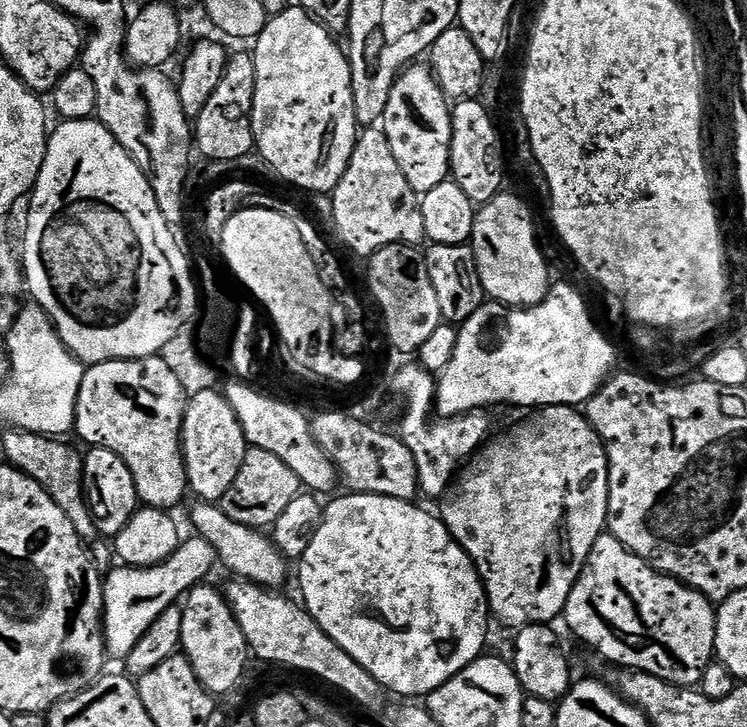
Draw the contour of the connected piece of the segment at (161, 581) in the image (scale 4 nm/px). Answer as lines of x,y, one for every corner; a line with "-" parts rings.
192,535
189,540
181,540
180,545
170,554
168,560
155,564
149,568
133,568
131,566
116,566
103,577
104,581
104,619
102,627
104,630
104,646
109,657
120,656
126,658
134,646
154,626
154,618
162,614
170,605
177,603
185,594
198,584
205,583
209,579
212,567
217,567
218,557
214,546
206,542
206,538

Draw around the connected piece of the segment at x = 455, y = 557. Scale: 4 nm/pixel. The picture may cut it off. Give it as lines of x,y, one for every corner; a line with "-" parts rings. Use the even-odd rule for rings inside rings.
358,492
358,493
355,493
355,494
343,494
343,495
344,495
344,496
340,496
340,495
337,495
337,496
336,496
336,497
335,497
335,498
332,498
332,499
336,499
336,498
337,498
337,500
332,500
332,501
330,501
330,502
329,502
329,501
327,501
327,504
326,504
326,507
325,507
325,510
324,510
324,519
323,519
323,520
321,520
321,521
320,521
320,525
319,525
319,526
318,526
318,530
317,530
317,531
316,531
316,533
315,533
315,534
314,534
314,538
310,538
310,546
306,546
306,554
305,554
305,555
304,555
304,556
301,556
301,557
300,557
300,559
299,559
299,561
298,561
298,567
300,567
300,596
301,596
301,598
300,598
300,597
299,597
299,599
300,599
300,600
301,600
301,601
302,601
302,604
303,604
303,607
305,607
305,608
307,608
307,609
308,609
308,612
309,612
309,614
311,614
311,616
312,616
312,617
313,617
313,618
314,618
314,622
318,622
318,626
319,626
319,627
320,627
320,628
321,628
321,629
322,629
322,631
323,631
323,632
324,632
324,633
326,633
326,634
327,634
327,635
328,635
328,637
330,637
330,639
332,639
332,641
334,641
334,643
335,643
335,644
337,644
337,645
338,645
338,646
342,646
342,650
346,650
346,654
350,654
350,658
354,658
354,662
358,662
358,663
359,663
359,664
361,664
361,666
362,666
362,667
364,667
364,668
365,668
365,670
367,670
367,672
369,672
369,673
370,673
370,674
371,674
371,675
372,675
372,676
373,676
373,678
374,678
374,679
375,679
375,680
377,680
377,682
378,682
378,683
380,683
380,687
381,687
381,689
384,689
384,690
387,690
387,691
388,691
388,688
389,688
389,690
390,690
390,691
392,691
392,692
397,692
397,694
398,694
398,695
400,695
400,696
412,696
412,697
408,697
408,698
424,698
424,697
427,697
427,695
428,695
428,693
430,693
430,692
433,692
433,691
434,691
434,690
438,690
438,686
442,686
442,685
443,685
443,684
444,684
444,683
445,683
445,682
447,682
447,680
449,680
449,679
450,679
450,678
454,678
454,674
458,674
458,673
459,673
459,672
460,672
460,671
462,671
462,669
464,669
464,668
465,668
465,667
466,667
466,666
470,666
470,662
474,662
474,661
475,661
475,660
476,660
476,659
478,659
478,657
479,657
479,656
481,656
481,654
482,654
482,653
483,653
483,652
484,652
484,651
485,651
485,648
484,648
484,639
486,639
486,638
487,638
487,636
488,636
488,620
489,620
489,621
490,621
490,609
489,609
489,607
488,607
488,595
487,595
487,594
486,594
486,593
485,593
485,592
484,592
484,584
483,584
483,583
482,583
482,582
481,582
481,581
480,581
480,575
479,575
479,574
478,574
478,570
477,570
477,569
476,569
476,567
475,567
475,566
474,566
474,565
472,565
472,559
470,559
470,557
468,557
468,555
467,555
467,554
466,554
466,550
465,550
465,549
464,549
464,548
463,548
463,547
462,547
462,545
461,545
461,544
460,544
460,543
458,543
458,542
457,542
457,541
456,541
456,539
454,539
454,538
453,538
453,537
452,537
452,535
451,535
451,534
450,534
450,530
449,530
449,529
448,529
448,528
447,528
447,527
446,527
446,525
444,525
444,522
443,522
443,519
441,519
441,517
440,517
440,516
439,516
439,515
436,515
436,514
433,514
433,516
431,516
431,514
430,514
430,513
428,513
428,512
427,512
427,510
426,510
426,509
424,509
424,508
419,508
419,506
418,506
418,505
419,505
419,503
416,503
416,502
413,502
413,501
410,501
410,500
399,500
399,499
398,499
398,498
386,498
386,497
385,497
385,496
371,496
371,495
370,495
370,494
366,494
366,493
365,493
365,492

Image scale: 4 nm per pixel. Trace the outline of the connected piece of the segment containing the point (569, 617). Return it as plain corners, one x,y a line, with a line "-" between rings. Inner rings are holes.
602,534
594,542
588,561
584,563
576,584
570,590
562,620
568,623
569,630
582,643
596,648
597,654
605,656
610,663
620,664
616,666
624,670
648,672
678,686
697,687
704,671
714,660
716,608
713,601
681,580
656,571
611,534

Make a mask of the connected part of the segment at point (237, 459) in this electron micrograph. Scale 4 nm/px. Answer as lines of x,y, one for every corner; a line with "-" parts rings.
215,387
198,393
188,401
188,408
184,411
184,430
182,433
182,447
184,450
184,465
188,471
188,487
193,493
197,492
199,499
204,502
218,502
234,486
234,478
238,478
238,470
242,466
242,458
246,458
250,447
248,439
244,437
242,426
226,399
223,391

